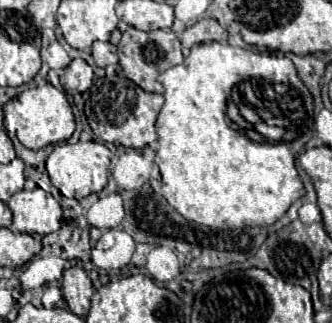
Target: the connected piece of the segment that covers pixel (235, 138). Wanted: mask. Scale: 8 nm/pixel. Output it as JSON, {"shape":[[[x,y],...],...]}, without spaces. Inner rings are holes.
{"shape":[[[199,43],[191,47],[189,57],[183,63],[167,69],[159,75],[159,83],[165,87],[165,105],[157,117],[159,149],[155,163],[161,171],[161,195],[179,211],[185,219],[195,221],[211,229],[243,229],[243,227],[267,227],[279,221],[291,203],[305,195],[305,187],[295,169],[295,153],[287,141],[251,141],[245,133],[237,133],[227,121],[227,99],[237,83],[249,81],[255,95],[271,113],[313,113],[313,97],[303,81],[297,77],[295,65],[284,53],[261,53],[233,47],[229,43]]]}

